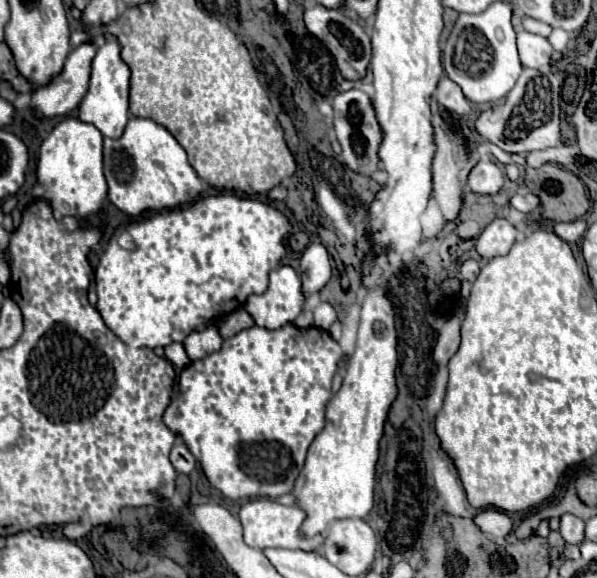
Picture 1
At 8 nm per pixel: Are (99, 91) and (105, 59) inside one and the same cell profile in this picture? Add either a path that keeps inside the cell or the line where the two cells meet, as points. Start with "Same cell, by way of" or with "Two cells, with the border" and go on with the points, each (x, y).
Same cell, by way of (101, 91)

